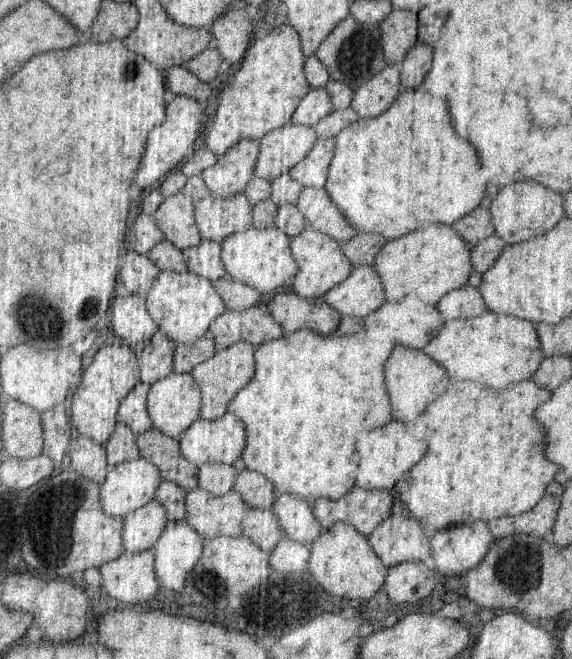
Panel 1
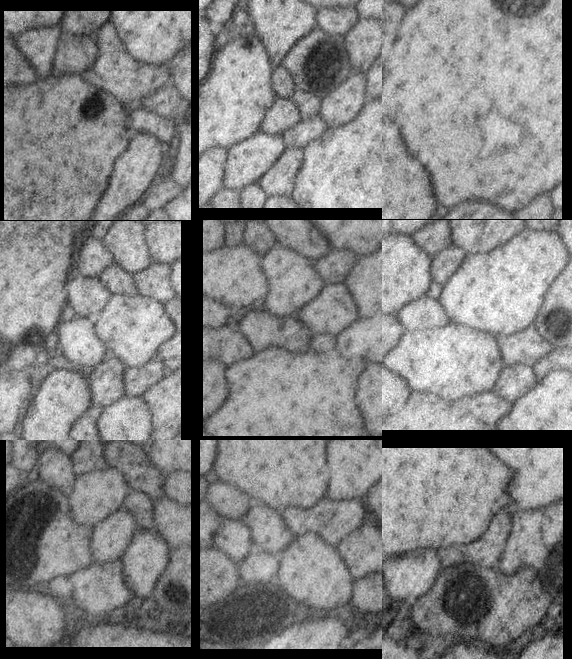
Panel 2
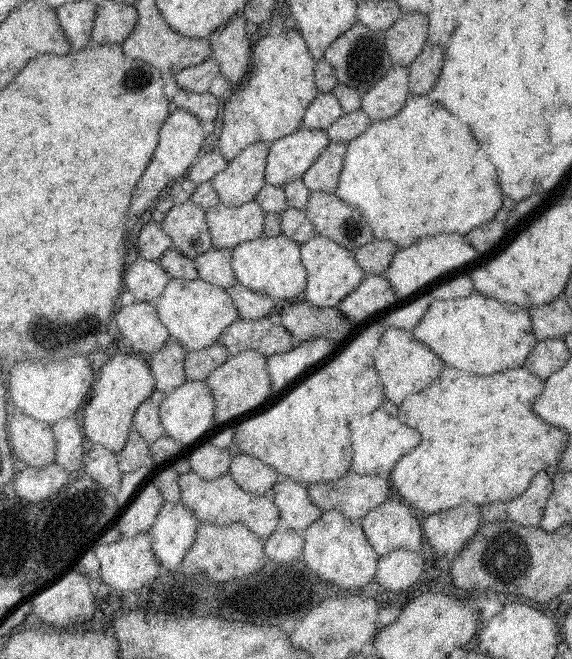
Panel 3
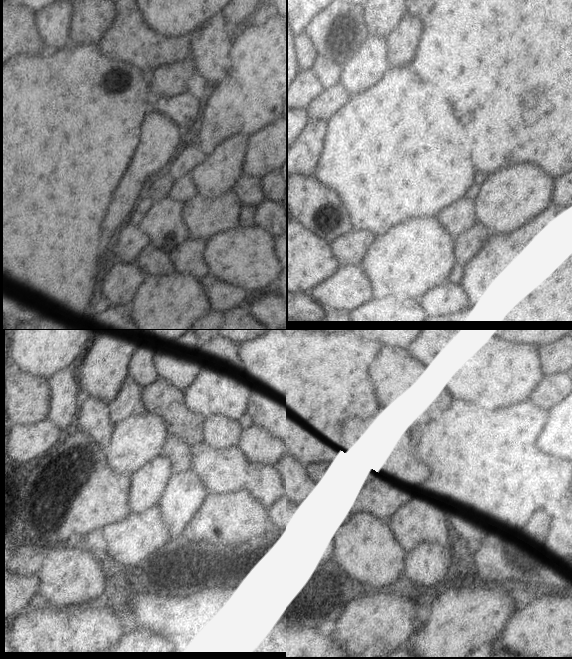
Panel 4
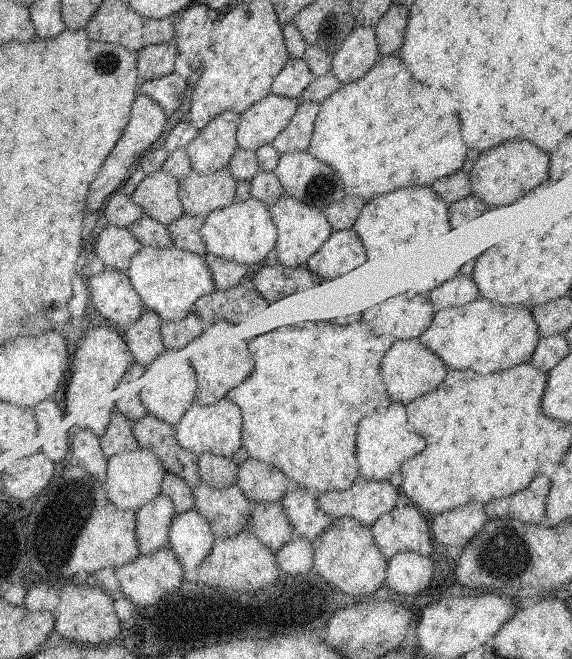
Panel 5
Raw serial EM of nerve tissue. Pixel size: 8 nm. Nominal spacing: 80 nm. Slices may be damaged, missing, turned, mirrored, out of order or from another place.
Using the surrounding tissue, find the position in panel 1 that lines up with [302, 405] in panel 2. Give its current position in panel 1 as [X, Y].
[330, 385]

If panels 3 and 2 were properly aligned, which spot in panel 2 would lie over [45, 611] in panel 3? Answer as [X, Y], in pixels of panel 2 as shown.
[20, 633]

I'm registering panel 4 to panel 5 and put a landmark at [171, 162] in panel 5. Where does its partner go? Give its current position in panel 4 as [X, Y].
[179, 185]

